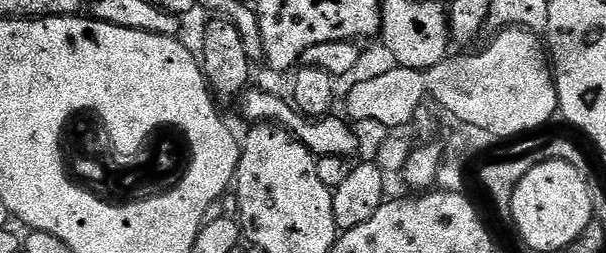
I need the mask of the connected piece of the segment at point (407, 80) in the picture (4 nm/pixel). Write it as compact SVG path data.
M509 26L477 55L450 55L429 69L397 66L375 79L355 85L345 98L346 116L357 122L375 119L395 131L416 118L424 91L433 91L459 117L487 127L499 135L529 130L535 133L558 114L557 85L544 44L536 32Z

